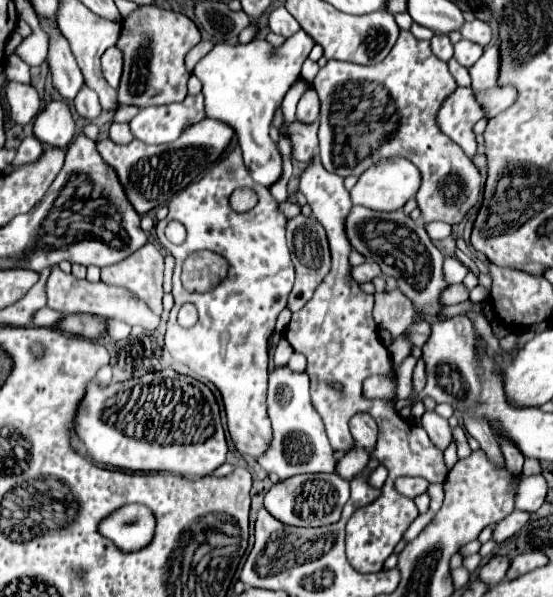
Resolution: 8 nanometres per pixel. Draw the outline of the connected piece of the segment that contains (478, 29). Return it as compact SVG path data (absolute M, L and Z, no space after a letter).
M477 19L465 23L463 29L461 29L461 35L463 35L463 39L473 41L473 43L477 43L477 45L481 45L481 47L489 45L489 41L491 41L491 37L493 37L491 27L489 27L487 23L483 23L483 21L477 21Z

